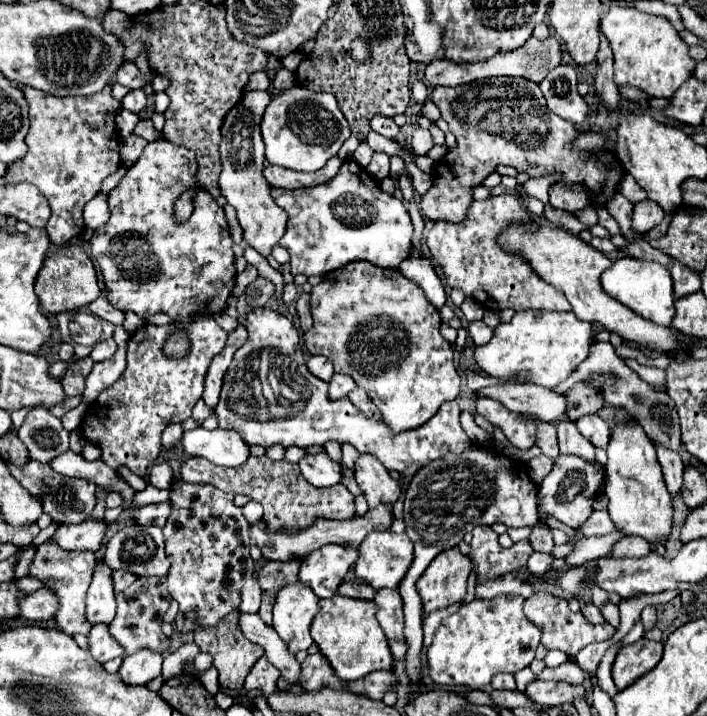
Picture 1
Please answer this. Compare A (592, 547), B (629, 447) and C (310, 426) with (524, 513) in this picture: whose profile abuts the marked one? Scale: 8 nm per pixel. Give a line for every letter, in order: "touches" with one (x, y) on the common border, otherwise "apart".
A: apart
B: apart
C: touches (440, 457)

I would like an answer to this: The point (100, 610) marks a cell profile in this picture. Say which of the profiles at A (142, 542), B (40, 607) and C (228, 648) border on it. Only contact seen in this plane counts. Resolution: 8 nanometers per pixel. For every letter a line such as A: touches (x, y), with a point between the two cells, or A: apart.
A: touches (107, 565)
B: apart
C: apart

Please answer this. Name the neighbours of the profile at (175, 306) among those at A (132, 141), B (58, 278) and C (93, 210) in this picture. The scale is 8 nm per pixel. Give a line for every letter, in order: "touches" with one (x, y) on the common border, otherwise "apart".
A: touches (138, 157)
B: touches (89, 254)
C: touches (109, 214)

